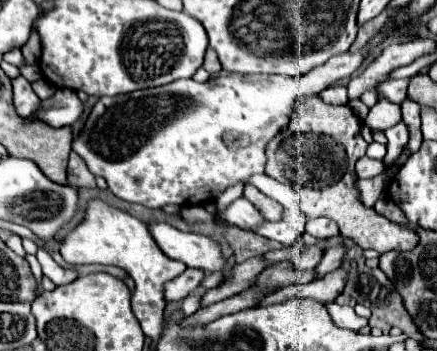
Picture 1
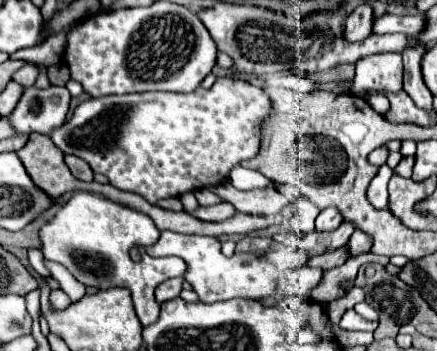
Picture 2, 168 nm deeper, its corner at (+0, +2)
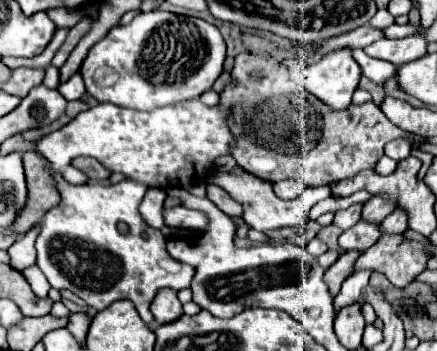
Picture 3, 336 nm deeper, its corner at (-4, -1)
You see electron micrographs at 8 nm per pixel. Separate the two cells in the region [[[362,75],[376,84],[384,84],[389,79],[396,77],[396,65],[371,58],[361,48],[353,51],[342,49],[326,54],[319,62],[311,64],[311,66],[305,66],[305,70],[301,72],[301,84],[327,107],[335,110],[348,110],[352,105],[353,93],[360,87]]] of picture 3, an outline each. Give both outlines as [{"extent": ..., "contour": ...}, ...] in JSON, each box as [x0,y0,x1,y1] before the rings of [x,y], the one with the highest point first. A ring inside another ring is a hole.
[{"extent":[352,48,396,84],"contour":[[[358,48],[352,51],[352,58],[359,64],[362,75],[376,82],[376,84],[384,84],[391,78],[396,77],[396,65],[391,62],[378,60],[367,56],[364,49]]]},{"extent":[301,49,361,110],"contour":[[[342,49],[305,66],[301,72],[301,84],[327,107],[348,110],[353,93],[360,87],[361,77],[361,68],[352,58],[352,51]]]}]

